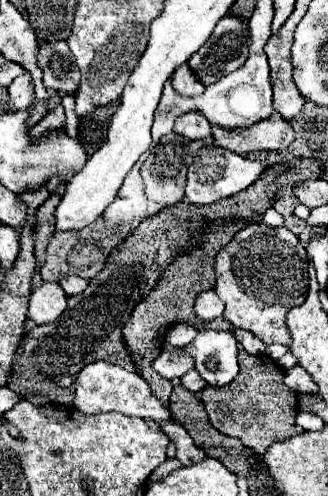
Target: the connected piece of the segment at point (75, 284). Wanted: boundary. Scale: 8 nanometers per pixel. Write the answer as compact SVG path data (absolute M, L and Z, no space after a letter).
M65 275L65 277L59 281L59 285L63 287L63 291L65 291L67 295L77 295L77 293L81 293L81 291L87 287L87 279L77 277L77 275Z

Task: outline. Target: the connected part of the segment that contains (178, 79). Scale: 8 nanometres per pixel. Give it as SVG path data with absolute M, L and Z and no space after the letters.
M187 63L173 73L171 83L177 89L177 93L185 95L185 97L195 97L195 95L201 95L201 91L205 91L203 83L195 77L195 73L191 71L191 67Z

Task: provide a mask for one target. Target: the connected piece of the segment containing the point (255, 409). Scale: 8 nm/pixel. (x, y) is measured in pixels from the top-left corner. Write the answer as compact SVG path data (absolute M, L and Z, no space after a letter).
M239 347L239 375L229 383L229 387L205 387L201 391L201 401L211 425L229 437L241 439L259 455L263 455L273 443L287 441L289 437L303 433L303 429L295 423L297 393L285 387L283 375L285 371L281 371L277 361L271 357L249 355L243 347Z

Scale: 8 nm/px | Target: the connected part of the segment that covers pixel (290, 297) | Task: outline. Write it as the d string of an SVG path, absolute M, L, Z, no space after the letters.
M263 223L245 227L219 251L215 261L215 293L225 301L225 319L233 327L253 333L265 345L283 343L289 347L291 333L287 329L285 315L307 297L307 265L305 247L287 227L267 227Z

